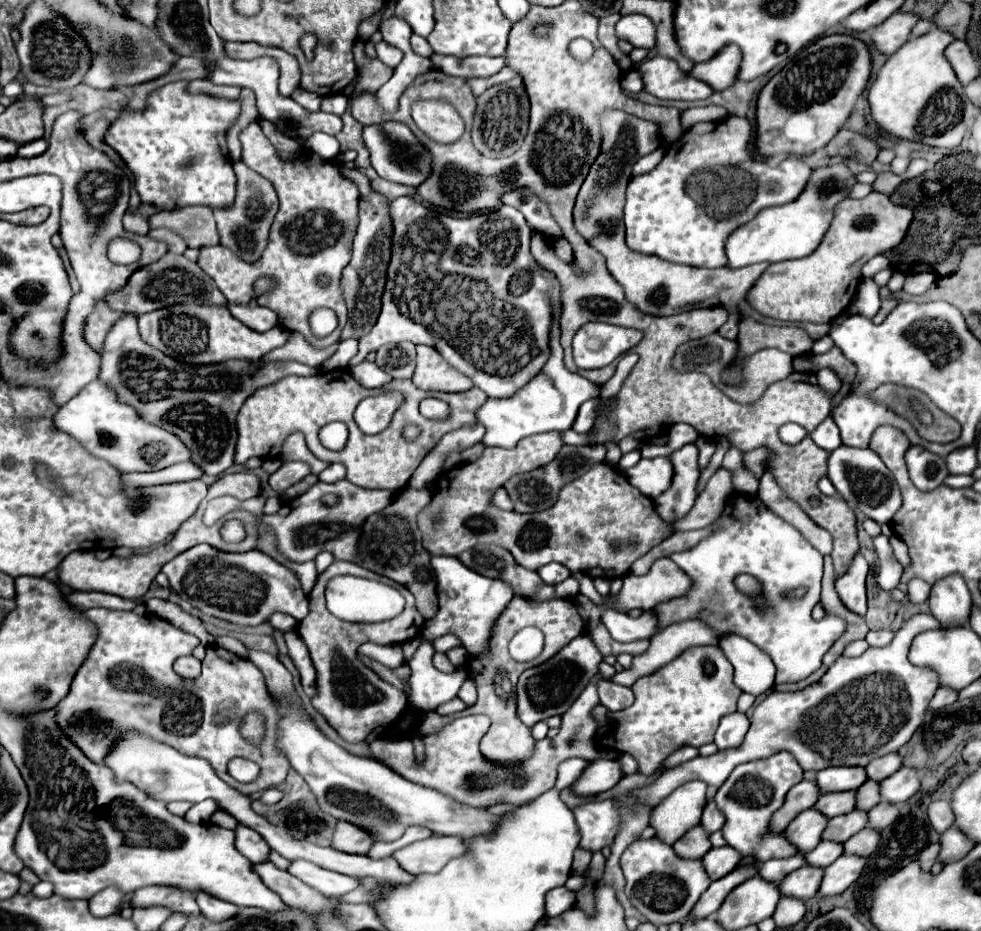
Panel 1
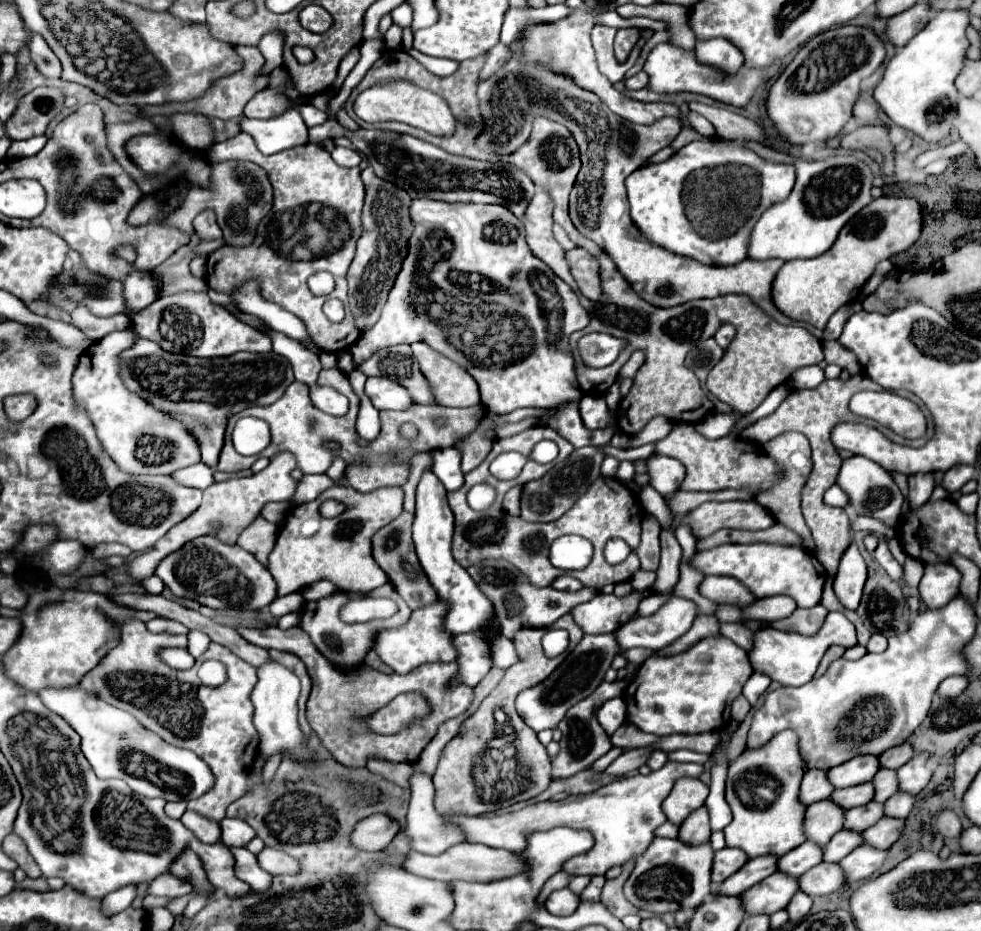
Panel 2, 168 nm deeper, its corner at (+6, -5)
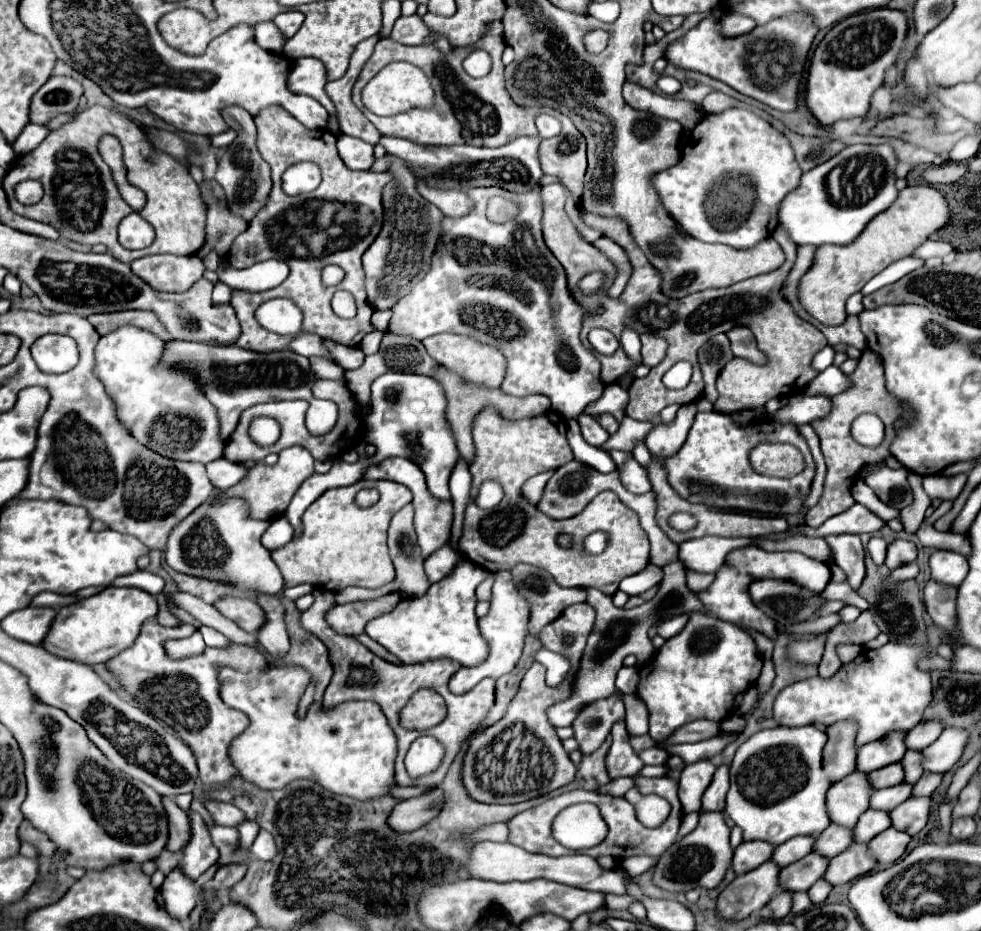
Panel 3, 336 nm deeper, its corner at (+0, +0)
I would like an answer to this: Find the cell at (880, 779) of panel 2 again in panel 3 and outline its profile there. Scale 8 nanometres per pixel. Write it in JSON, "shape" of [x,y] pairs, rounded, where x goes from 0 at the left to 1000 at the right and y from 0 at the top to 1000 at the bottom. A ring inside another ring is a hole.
{"shape":[[[925,806],[925,810],[920,812],[920,825],[923,825],[923,840],[927,842],[933,842],[933,838],[937,838],[937,834],[941,834],[941,810],[939,808],[929,808]]]}

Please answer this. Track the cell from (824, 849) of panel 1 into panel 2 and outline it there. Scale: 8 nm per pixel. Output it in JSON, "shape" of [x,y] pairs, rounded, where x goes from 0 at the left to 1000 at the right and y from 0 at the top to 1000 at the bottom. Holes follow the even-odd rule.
{"shape":[[[855,893],[839,910],[839,925],[843,925],[843,927],[855,927],[861,918],[865,918],[876,908],[878,908],[878,895]]]}

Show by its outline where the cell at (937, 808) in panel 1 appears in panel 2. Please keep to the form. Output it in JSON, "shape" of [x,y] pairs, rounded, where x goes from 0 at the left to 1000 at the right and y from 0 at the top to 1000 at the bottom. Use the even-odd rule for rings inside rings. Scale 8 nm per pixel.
{"shape":[[[959,871],[955,875],[955,893],[961,899],[976,899],[980,895],[980,882],[971,871]]]}

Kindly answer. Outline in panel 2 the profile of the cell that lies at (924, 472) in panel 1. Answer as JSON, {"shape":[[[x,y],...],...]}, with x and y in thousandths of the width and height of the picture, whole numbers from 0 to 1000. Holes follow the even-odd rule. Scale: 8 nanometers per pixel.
{"shape":[[[931,508],[927,510],[927,538],[929,542],[941,542],[947,538],[953,525],[951,508]]]}

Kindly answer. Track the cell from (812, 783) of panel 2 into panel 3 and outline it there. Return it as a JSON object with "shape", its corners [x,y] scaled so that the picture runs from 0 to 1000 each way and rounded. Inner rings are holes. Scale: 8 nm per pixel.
{"shape":[[[870,773],[843,780],[843,801],[839,806],[839,827],[847,840],[855,840],[872,827],[872,784],[876,780]]]}

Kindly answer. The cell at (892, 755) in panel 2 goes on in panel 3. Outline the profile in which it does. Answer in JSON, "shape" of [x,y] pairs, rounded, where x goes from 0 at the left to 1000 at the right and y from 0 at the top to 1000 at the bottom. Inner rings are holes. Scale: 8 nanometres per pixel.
{"shape":[[[947,773],[947,776],[937,776],[927,788],[925,788],[925,803],[931,806],[941,806],[945,801],[949,801],[961,786],[961,780],[955,773]]]}

